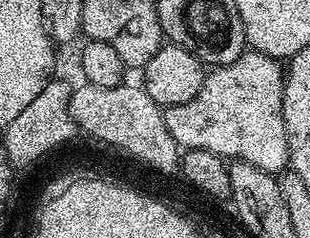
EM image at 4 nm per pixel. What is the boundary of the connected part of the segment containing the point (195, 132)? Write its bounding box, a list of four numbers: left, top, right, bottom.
[164,49,289,173]

